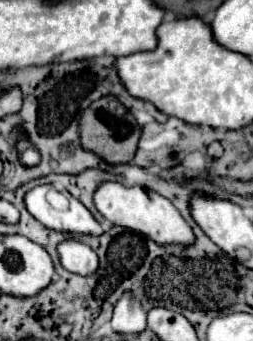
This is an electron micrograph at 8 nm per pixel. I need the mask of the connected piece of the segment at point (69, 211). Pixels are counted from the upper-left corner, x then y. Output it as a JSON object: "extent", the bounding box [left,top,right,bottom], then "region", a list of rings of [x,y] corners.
{"extent":[25,185,103,235],"region":[[[39,185],[25,195],[25,207],[45,227],[65,233],[103,235],[101,223],[71,193],[57,191],[53,185]]]}

